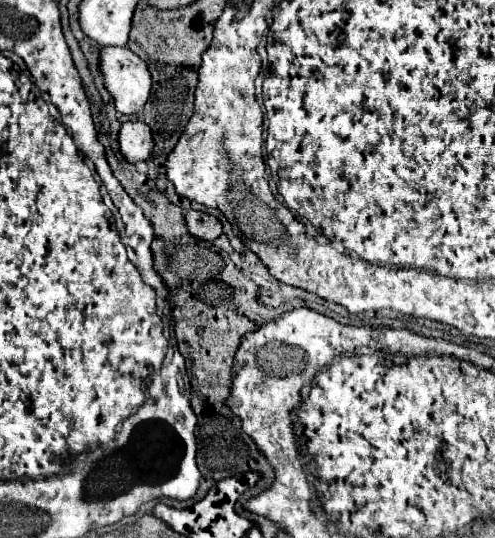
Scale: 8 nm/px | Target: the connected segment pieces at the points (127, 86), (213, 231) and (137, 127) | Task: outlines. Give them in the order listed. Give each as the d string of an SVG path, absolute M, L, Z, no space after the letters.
M106 46L100 50L100 64L98 64L102 76L104 76L104 86L108 94L114 100L114 106L120 114L136 114L142 110L150 96L150 72L148 66L142 58L138 58L130 48L126 46Z
M186 210L184 212L184 220L186 220L190 236L194 236L194 238L212 242L212 240L216 240L222 234L222 224L210 214L196 212L196 210Z
M142 120L124 122L118 132L118 146L120 154L130 162L136 164L140 160L146 160L152 150L152 132Z

